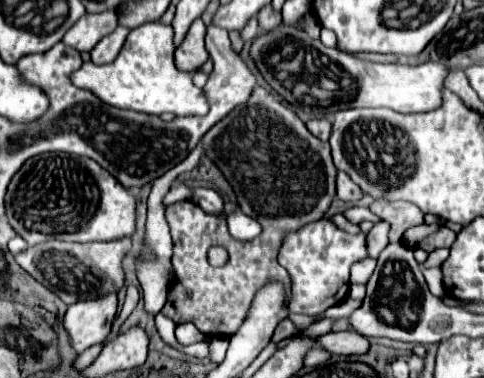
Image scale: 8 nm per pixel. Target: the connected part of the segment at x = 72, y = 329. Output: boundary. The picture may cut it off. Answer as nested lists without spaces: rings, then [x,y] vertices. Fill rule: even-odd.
[[[104,296],[102,300],[78,302],[68,308],[62,324],[76,354],[106,342],[116,316],[116,304],[116,296]]]

